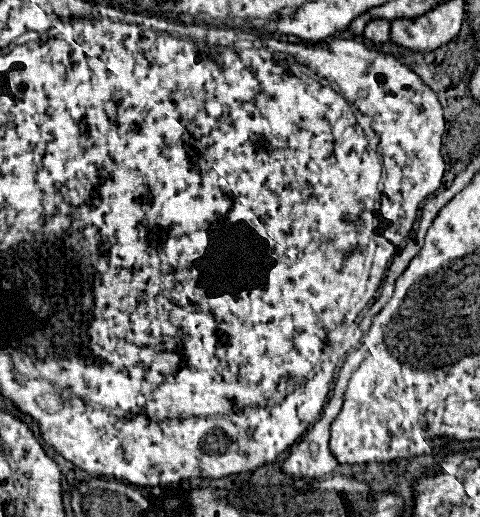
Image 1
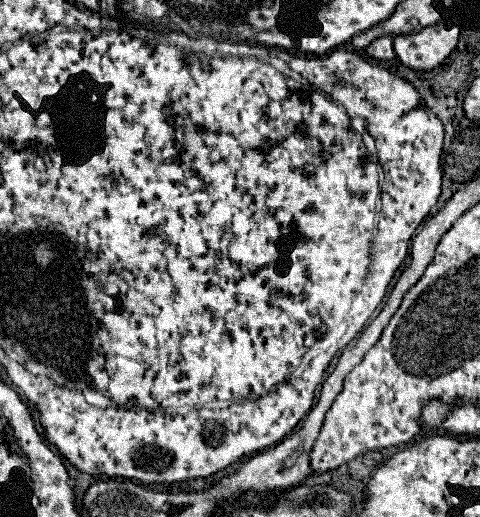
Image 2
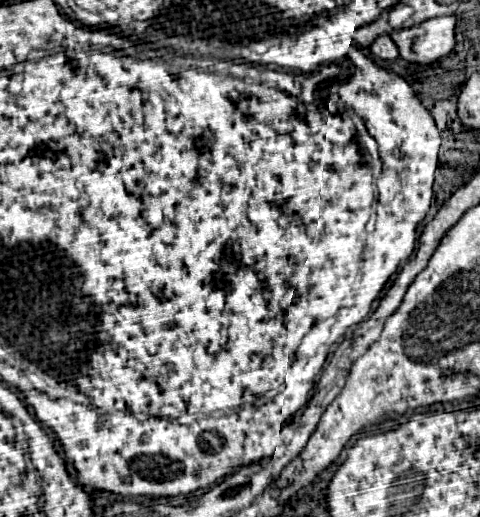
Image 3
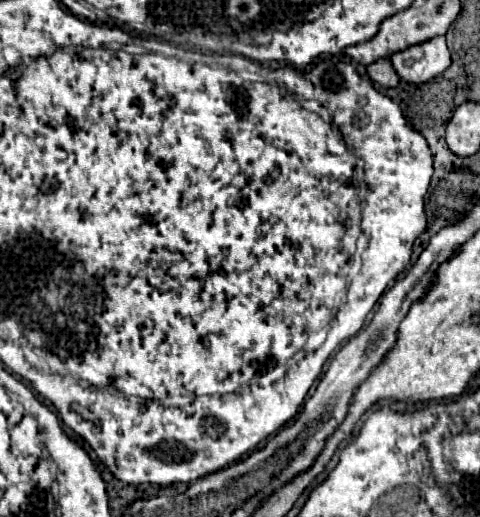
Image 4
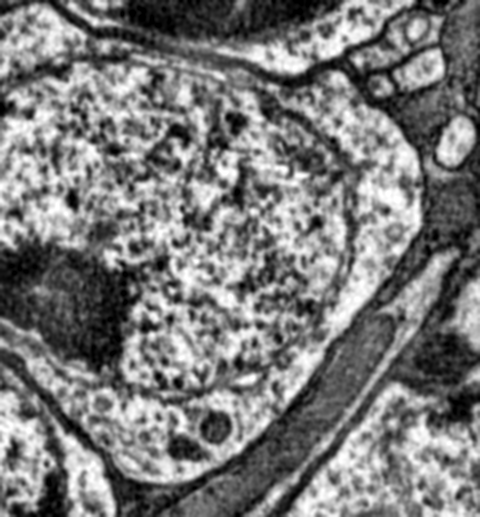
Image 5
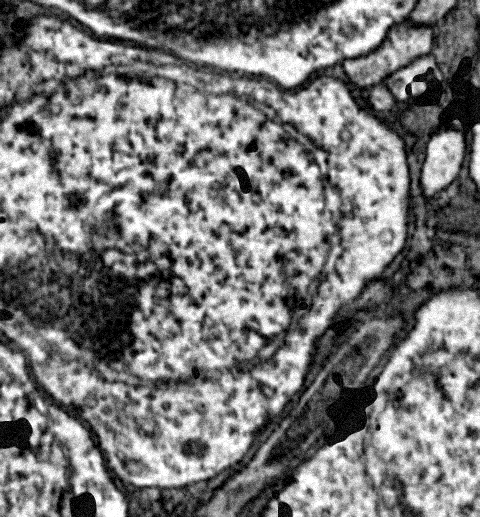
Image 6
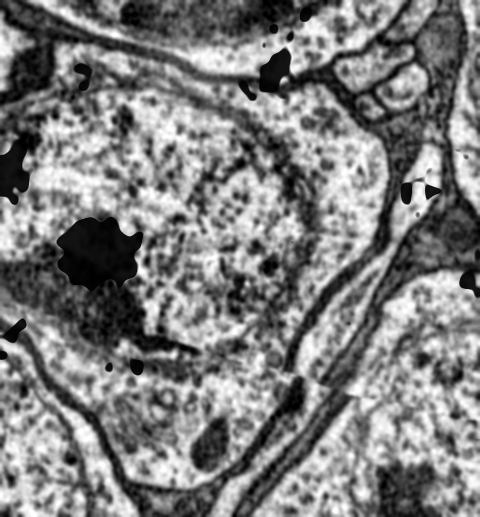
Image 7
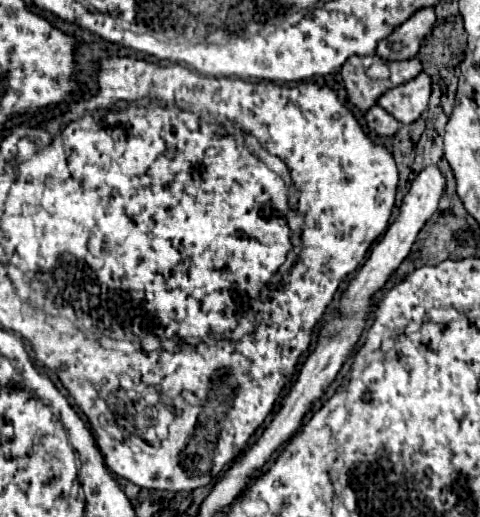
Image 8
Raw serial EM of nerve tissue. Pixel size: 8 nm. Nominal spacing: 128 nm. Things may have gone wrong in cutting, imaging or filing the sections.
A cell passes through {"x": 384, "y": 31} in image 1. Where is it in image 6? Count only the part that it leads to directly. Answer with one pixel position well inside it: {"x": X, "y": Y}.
{"x": 382, "y": 100}

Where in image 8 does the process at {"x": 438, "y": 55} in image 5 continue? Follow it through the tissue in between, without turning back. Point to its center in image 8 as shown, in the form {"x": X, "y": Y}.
{"x": 408, "y": 102}

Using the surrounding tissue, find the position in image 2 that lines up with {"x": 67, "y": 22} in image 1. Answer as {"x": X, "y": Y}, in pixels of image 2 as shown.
{"x": 72, "y": 28}

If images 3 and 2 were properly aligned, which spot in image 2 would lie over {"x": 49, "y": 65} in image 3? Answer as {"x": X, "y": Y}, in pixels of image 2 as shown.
{"x": 51, "y": 53}

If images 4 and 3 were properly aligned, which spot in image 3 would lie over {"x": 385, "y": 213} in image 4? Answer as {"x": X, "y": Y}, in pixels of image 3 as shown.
{"x": 387, "y": 201}

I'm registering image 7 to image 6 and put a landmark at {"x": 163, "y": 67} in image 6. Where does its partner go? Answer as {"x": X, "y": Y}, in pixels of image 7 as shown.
{"x": 154, "y": 66}

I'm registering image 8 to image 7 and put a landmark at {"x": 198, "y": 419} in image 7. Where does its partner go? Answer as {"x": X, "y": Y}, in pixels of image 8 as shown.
{"x": 189, "y": 418}

